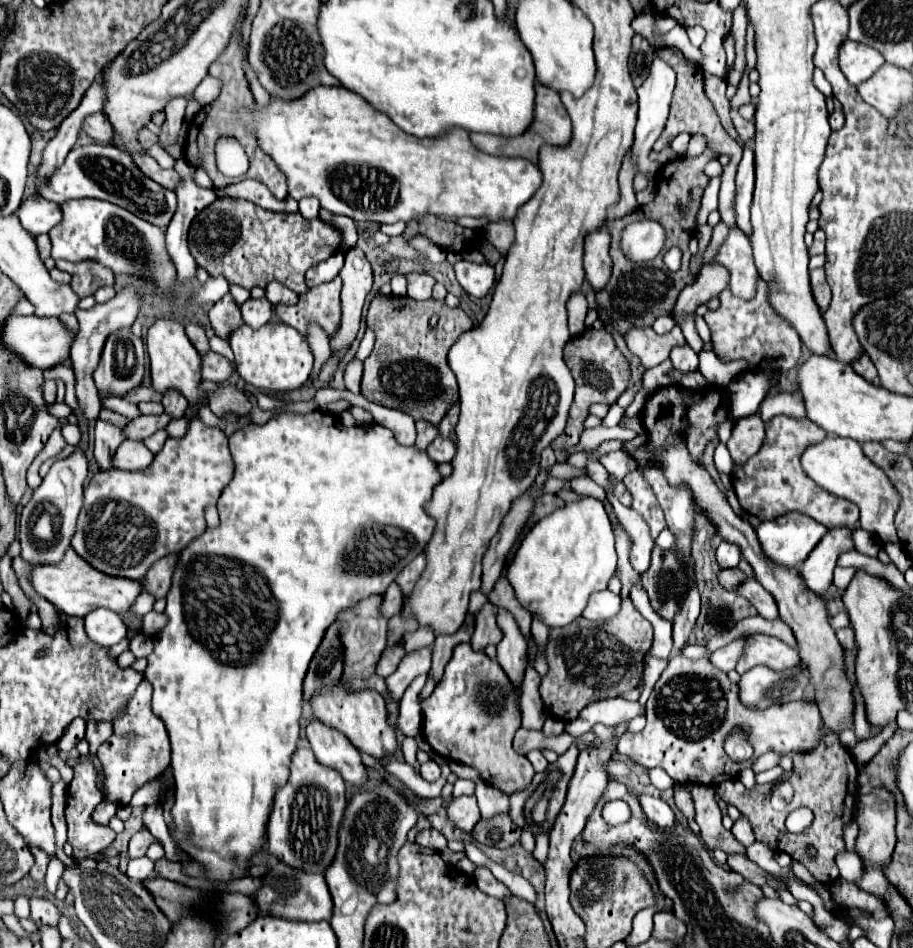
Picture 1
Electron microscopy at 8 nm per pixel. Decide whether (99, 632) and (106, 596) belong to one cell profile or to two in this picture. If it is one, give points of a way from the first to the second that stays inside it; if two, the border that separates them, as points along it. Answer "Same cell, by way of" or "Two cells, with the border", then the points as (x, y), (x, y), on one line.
Two cells, with the border (84, 619), (90, 612), (96, 611), (98, 608), (108, 609), (109, 611), (115, 612), (117, 615), (120, 615), (125, 619)

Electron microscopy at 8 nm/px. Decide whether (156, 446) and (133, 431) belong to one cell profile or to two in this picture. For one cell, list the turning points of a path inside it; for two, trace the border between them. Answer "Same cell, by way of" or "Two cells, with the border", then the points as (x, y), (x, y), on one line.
Two cells, with the border (144, 441), (145, 439), (148, 439), (150, 436), (152, 436), (152, 434), (155, 434), (157, 431), (160, 431), (161, 429), (166, 429)

